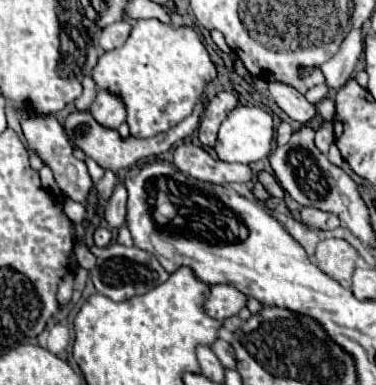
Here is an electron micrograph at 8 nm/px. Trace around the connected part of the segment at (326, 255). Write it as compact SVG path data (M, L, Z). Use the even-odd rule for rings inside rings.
M329 238L317 244L315 250L315 260L317 266L331 276L333 280L337 280L343 288L351 286L351 274L355 270L355 260L359 258L357 250L347 244L345 240L339 238Z

